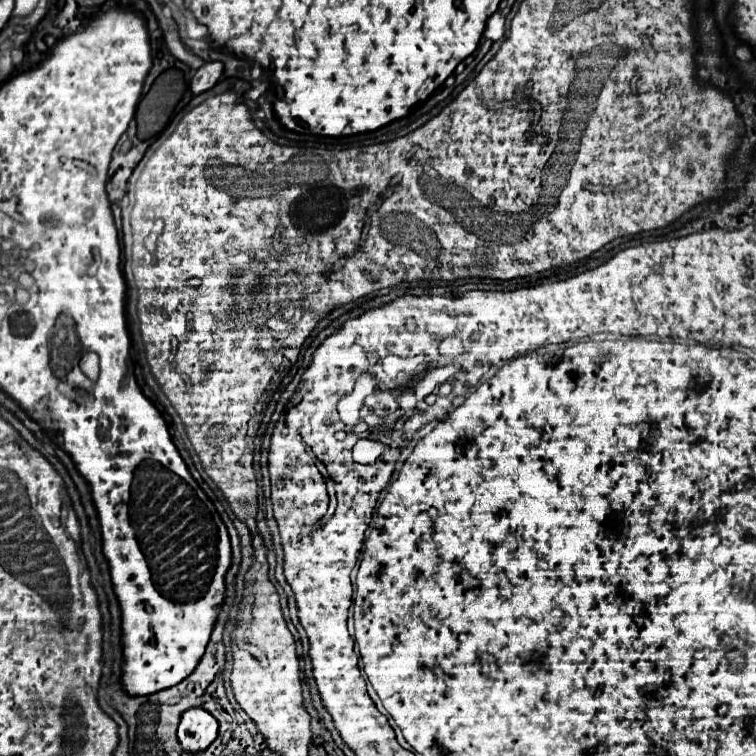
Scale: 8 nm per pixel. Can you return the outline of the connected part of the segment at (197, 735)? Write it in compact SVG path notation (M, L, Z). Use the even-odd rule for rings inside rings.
M191 707L181 715L177 737L185 751L199 753L213 743L213 739L217 737L217 729L219 723L209 711L201 707Z

